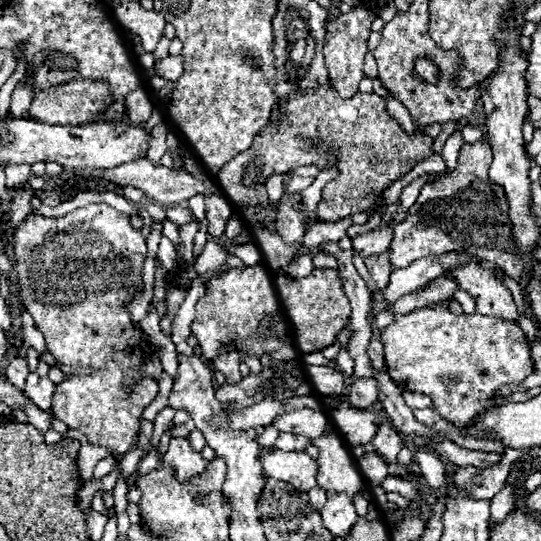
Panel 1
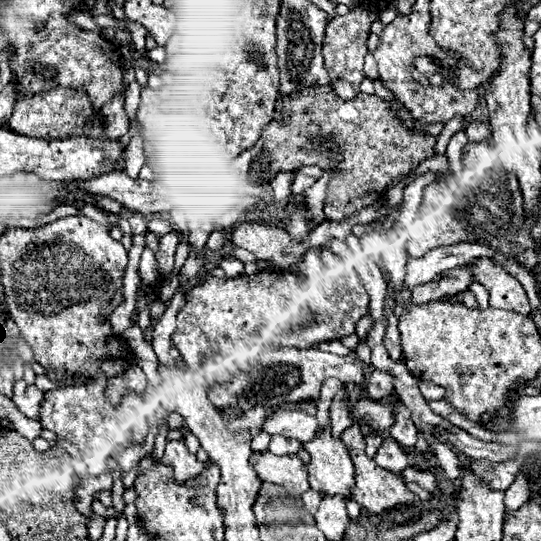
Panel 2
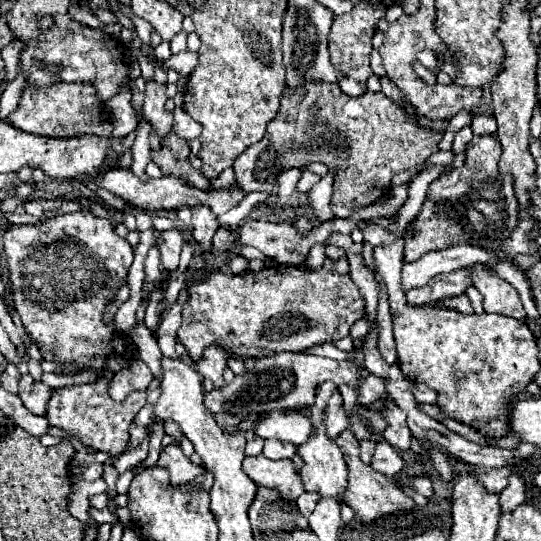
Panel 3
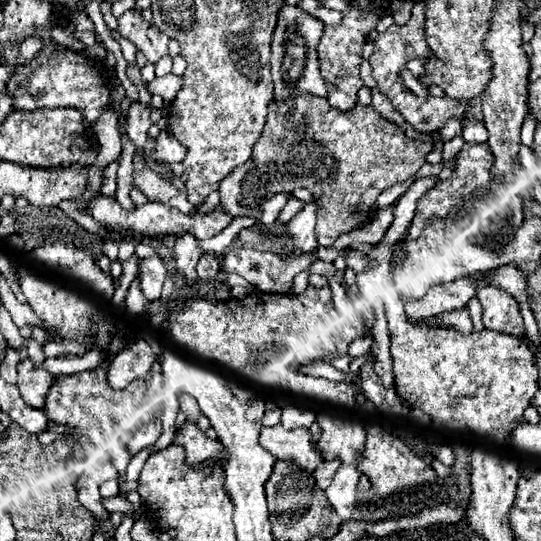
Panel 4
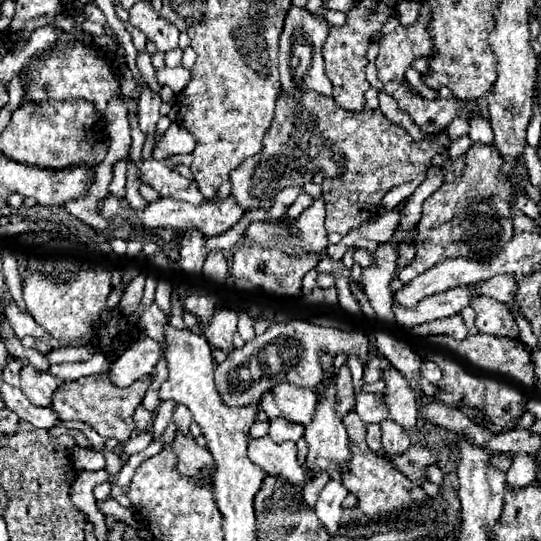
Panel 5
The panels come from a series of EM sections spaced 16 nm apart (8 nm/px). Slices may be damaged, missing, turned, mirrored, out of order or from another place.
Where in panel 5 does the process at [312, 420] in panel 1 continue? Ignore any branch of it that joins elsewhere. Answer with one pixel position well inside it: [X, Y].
[300, 406]

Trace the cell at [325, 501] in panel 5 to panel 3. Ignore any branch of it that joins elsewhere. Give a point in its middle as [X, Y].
[326, 522]

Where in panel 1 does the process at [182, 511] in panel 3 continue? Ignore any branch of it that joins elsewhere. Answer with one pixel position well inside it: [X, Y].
[191, 518]

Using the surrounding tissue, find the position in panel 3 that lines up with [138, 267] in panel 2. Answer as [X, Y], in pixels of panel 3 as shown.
[144, 263]

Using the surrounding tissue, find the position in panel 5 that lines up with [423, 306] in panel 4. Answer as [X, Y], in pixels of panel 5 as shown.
[416, 315]

